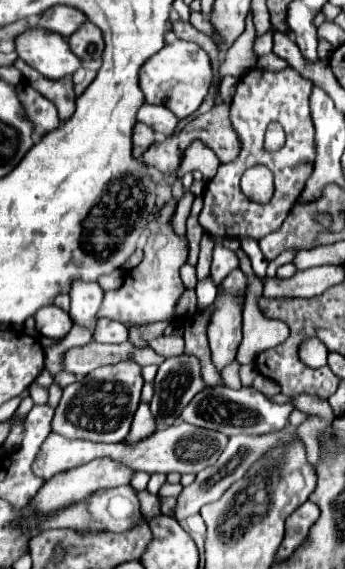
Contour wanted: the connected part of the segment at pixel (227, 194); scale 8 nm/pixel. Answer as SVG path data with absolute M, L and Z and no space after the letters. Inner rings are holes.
M292 67L278 73L252 69L244 77L240 77L234 103L230 105L230 119L232 123L234 119L238 119L236 133L242 141L242 153L234 161L222 163L216 177L208 181L204 189L204 209L200 213L200 225L204 227L204 231L214 237L252 237L258 241L282 225L314 169L316 147L315 129L308 107L310 93L312 83L308 79L302 79L302 75L298 75L298 71L294 71ZM272 121L278 121L284 127L286 145L276 153L266 153L264 133ZM256 163L266 165L274 175L274 195L268 203L256 203L248 199L240 189L242 173Z

